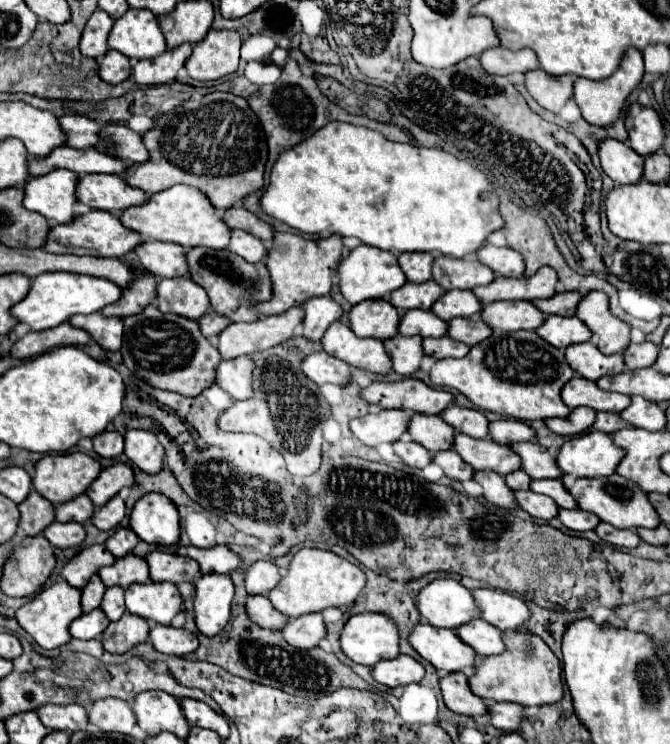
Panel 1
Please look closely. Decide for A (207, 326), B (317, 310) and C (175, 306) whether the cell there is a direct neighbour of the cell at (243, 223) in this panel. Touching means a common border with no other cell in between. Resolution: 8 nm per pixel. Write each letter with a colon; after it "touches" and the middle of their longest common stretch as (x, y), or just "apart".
A: apart
B: apart
C: apart

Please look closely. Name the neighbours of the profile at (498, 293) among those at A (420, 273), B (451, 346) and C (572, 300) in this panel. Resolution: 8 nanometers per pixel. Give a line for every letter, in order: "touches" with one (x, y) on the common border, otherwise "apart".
A: apart
B: apart
C: touches (545, 298)

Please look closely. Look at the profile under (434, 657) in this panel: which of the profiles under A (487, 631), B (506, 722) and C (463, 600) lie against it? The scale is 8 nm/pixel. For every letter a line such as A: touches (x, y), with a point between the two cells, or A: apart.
A: touches (465, 643)
B: apart
C: touches (437, 627)

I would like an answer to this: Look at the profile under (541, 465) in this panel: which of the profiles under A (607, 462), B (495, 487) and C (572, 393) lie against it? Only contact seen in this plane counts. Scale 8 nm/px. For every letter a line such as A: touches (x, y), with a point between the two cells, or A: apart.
A: touches (557, 464)
B: apart
C: apart

